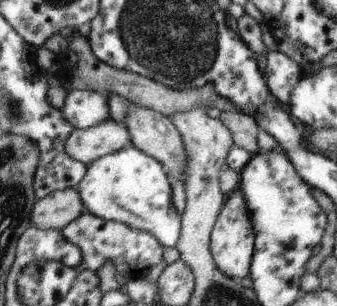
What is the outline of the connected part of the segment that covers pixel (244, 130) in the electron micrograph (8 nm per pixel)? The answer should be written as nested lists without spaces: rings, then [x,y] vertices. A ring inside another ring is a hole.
[[[220,111],[218,118],[225,128],[229,129],[232,144],[248,152],[251,156],[258,152],[257,144],[257,125],[252,117],[244,113],[233,111]]]

